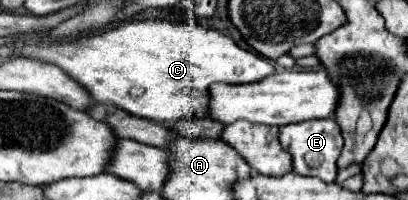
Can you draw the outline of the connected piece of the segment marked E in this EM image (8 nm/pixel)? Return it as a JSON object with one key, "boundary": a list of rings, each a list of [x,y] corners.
{"boundary":[[[332,118],[288,124],[288,126],[280,128],[280,144],[284,150],[290,152],[292,166],[294,166],[296,174],[314,176],[314,178],[320,178],[322,182],[334,182],[336,180],[336,174],[338,174],[336,160],[340,156],[344,140],[342,140],[338,124]]]}

